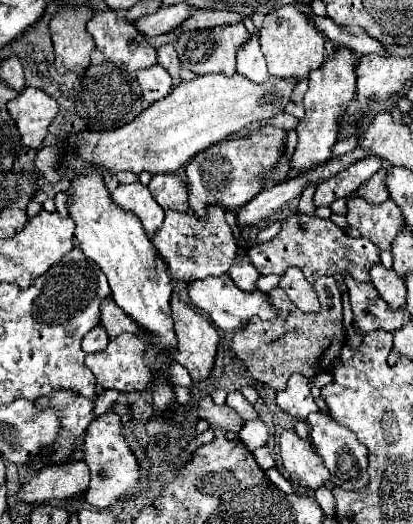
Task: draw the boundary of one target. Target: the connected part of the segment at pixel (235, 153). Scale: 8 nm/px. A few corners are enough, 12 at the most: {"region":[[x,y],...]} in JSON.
{"region":[[287,130],[215,144],[185,168],[189,206],[209,204],[245,246],[233,212],[259,194]]}

